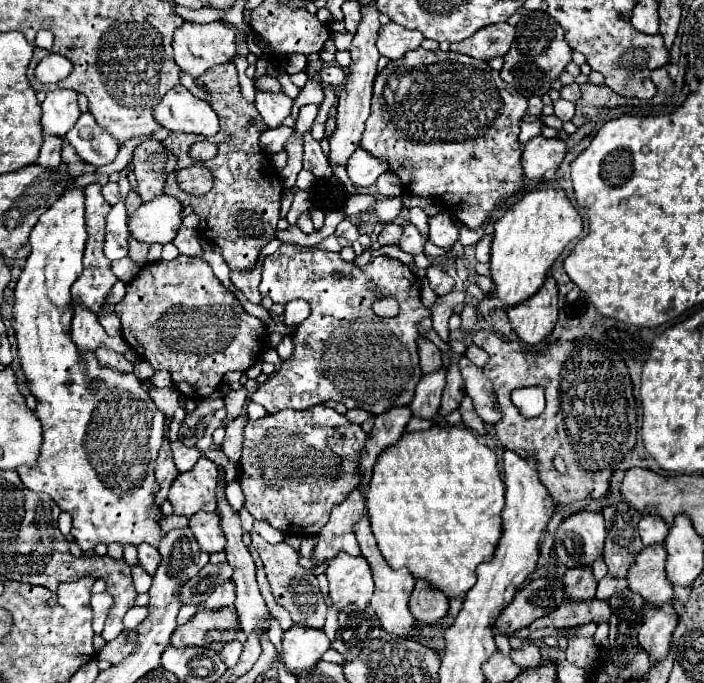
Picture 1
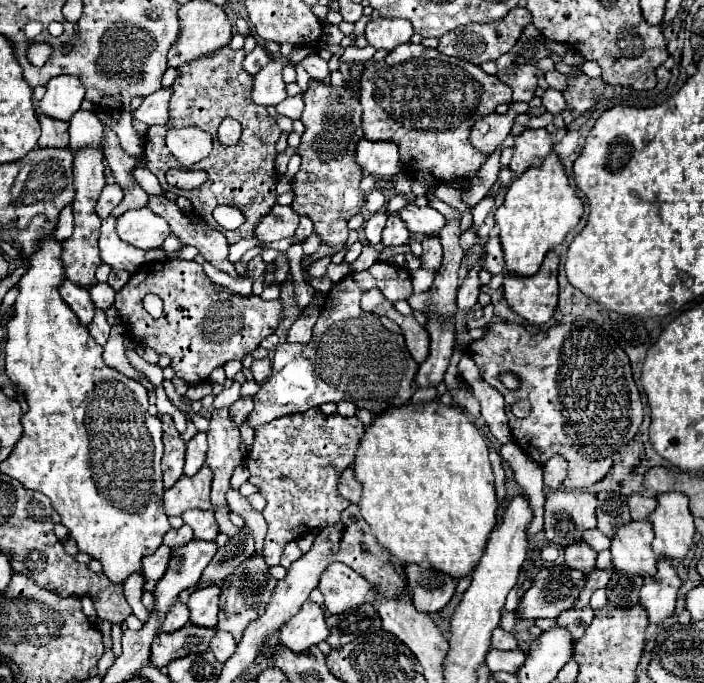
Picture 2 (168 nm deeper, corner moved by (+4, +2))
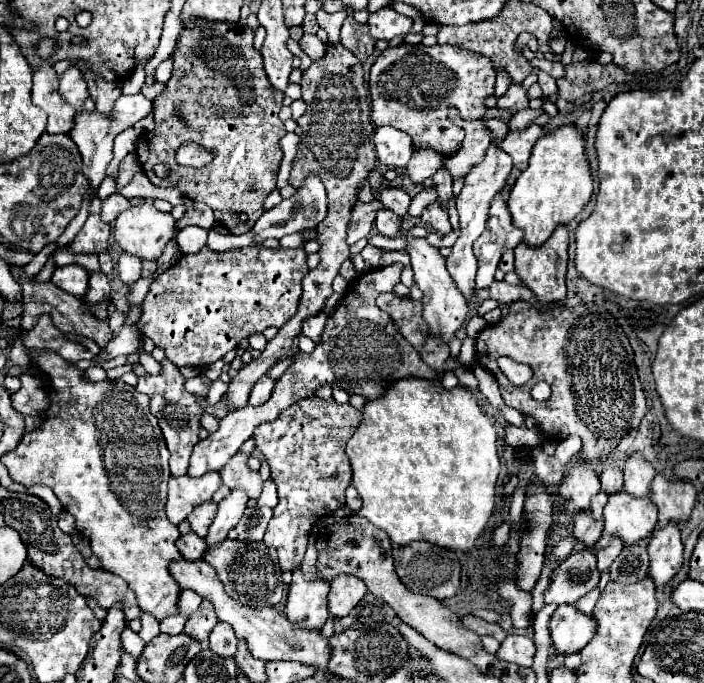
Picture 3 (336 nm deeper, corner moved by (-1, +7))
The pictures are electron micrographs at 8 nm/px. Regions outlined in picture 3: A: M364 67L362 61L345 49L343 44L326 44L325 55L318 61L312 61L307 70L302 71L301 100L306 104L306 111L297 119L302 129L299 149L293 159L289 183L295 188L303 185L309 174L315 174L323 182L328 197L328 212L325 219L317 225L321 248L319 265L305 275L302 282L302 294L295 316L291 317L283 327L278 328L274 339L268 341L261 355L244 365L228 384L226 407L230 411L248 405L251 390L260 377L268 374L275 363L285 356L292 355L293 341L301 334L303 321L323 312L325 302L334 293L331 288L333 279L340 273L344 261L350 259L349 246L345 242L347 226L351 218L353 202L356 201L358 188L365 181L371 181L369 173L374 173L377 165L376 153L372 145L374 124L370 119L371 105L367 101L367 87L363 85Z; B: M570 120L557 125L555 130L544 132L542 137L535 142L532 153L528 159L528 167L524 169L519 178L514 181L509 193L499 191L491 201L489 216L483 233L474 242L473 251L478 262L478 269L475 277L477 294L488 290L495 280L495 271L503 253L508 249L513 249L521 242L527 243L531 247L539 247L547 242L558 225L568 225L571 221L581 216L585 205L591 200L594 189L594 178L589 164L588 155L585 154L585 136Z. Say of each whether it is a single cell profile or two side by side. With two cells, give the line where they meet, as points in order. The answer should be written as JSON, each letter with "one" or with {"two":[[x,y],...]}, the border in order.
{"A":"one","B":{"two":[[507,195],[506,202],[510,217],[522,232],[523,241]]}}

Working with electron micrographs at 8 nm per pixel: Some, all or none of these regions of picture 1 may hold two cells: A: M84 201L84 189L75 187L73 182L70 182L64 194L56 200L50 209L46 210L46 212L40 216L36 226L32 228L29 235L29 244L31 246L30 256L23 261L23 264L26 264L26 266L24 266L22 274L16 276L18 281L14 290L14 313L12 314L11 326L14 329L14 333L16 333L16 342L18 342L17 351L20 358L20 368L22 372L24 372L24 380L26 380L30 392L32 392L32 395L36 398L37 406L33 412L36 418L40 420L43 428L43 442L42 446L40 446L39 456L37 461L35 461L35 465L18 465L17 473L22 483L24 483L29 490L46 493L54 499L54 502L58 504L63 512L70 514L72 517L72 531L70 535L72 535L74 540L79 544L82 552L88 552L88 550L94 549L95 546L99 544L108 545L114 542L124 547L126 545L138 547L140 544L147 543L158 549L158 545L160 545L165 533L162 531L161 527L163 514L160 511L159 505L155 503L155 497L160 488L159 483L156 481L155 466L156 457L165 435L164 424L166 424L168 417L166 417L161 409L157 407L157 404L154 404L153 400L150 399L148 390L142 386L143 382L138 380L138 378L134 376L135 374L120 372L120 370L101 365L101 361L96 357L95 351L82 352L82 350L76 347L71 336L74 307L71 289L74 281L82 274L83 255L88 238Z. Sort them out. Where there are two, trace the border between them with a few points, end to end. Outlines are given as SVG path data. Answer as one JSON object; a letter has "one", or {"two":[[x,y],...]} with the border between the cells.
{"A":"one"}

